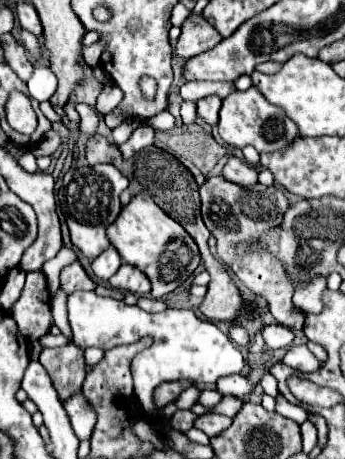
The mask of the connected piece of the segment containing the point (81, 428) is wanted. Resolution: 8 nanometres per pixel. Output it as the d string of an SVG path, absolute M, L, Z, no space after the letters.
M82 391L76 393L76 397L70 397L70 401L64 401L64 409L70 417L76 437L90 439L92 429L96 425L96 411L92 411L92 405L88 405L88 401L84 401Z

